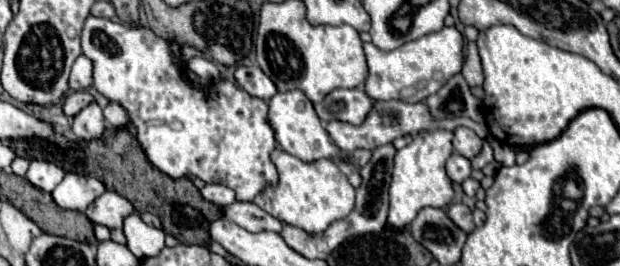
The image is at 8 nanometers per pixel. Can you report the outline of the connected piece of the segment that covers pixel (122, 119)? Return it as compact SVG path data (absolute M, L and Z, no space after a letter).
M110 102L110 104L104 108L104 118L106 118L114 128L126 126L126 124L130 122L126 110L122 110L122 106L118 106L118 102Z

